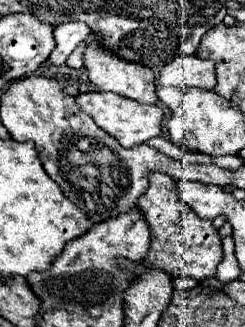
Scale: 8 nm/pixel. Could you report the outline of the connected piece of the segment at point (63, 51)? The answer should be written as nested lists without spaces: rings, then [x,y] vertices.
[[[80,21],[62,23],[56,27],[56,49],[50,55],[50,63],[64,65],[68,55],[90,37],[90,27]]]

